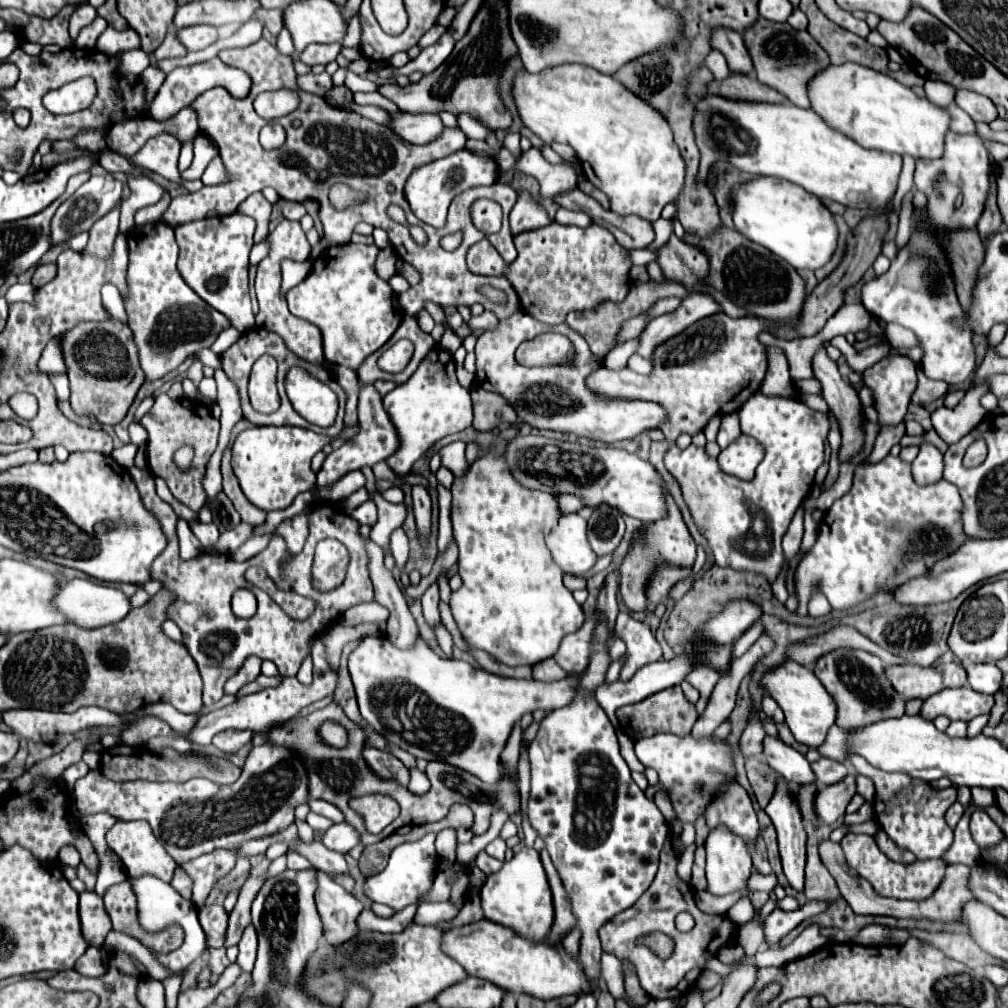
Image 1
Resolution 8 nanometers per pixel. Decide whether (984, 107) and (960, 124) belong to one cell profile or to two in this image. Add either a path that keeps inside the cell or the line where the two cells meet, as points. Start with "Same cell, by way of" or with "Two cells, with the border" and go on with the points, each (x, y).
Two cells, with the border (954, 102), (959, 107), (961, 107), (963, 111), (966, 111), (969, 114), (969, 117), (973, 119), (974, 122), (976, 122)

